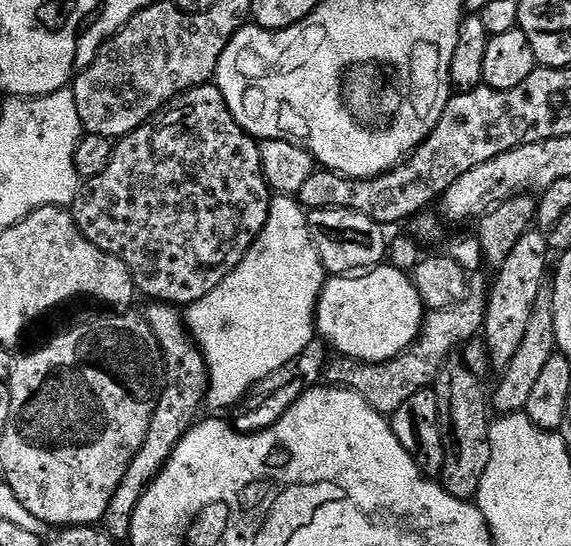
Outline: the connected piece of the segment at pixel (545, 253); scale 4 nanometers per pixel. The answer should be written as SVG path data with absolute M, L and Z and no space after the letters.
M531 229L516 241L516 246L512 248L512 253L508 253L508 261L497 268L498 275L488 287L488 294L484 299L484 315L486 311L486 332L484 338L486 348L490 354L490 366L494 369L505 369L516 357L516 349L520 349L520 341L524 338L524 333L528 329L528 321L534 312L534 306L540 301L538 295L542 291L542 282L547 282L546 258L551 258L552 252L548 241L537 229Z

